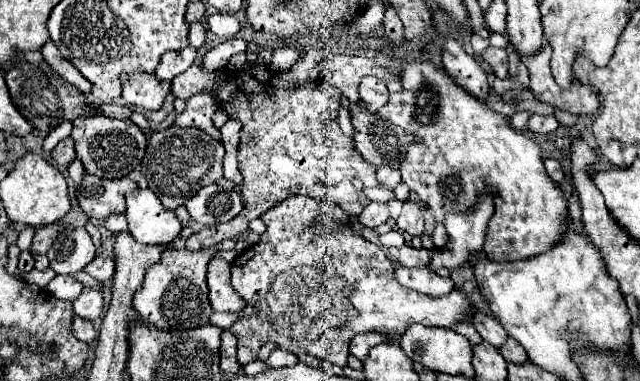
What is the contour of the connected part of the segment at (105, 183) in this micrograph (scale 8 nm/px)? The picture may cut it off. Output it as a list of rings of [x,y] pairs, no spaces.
[[[91,173],[83,175],[75,191],[75,203],[89,215],[89,219],[107,219],[113,213],[125,213],[125,193],[137,189],[129,177],[99,179]]]

